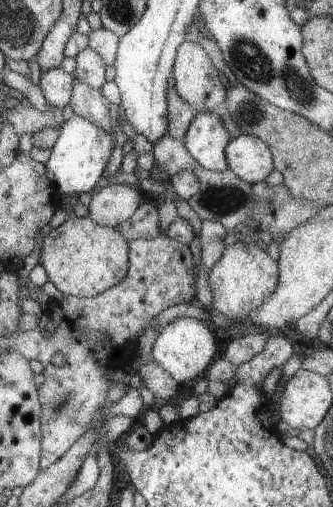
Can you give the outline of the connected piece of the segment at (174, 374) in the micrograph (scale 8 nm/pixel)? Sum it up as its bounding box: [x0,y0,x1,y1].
[153,318,217,384]

